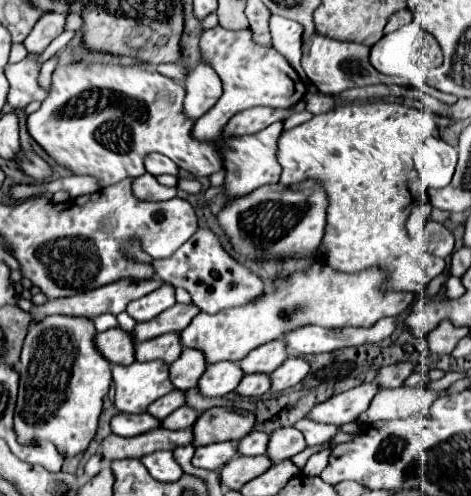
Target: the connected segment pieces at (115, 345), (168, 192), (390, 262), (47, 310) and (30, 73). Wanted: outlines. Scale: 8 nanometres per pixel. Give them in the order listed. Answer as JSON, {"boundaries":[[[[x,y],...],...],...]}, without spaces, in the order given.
{"boundaries":[[[[112,328],[94,336],[96,350],[110,362],[128,366],[134,362],[134,338],[122,328]]],[[[142,174],[132,178],[132,192],[138,200],[154,200],[154,202],[170,200],[176,196],[176,188],[160,186],[152,174]]],[[[360,102],[342,104],[328,114],[314,116],[310,122],[282,132],[278,140],[278,162],[284,168],[280,184],[294,186],[304,180],[314,180],[324,188],[328,196],[326,228],[322,236],[322,246],[326,250],[324,262],[328,266],[346,274],[362,272],[366,268],[382,268],[386,274],[382,284],[384,290],[416,294],[424,292],[430,280],[434,280],[446,268],[444,260],[434,260],[434,256],[418,250],[418,246],[412,244],[408,232],[404,230],[404,222],[416,202],[426,198],[426,186],[418,180],[412,156],[416,146],[432,134],[434,124],[436,120],[432,114],[424,114],[416,108],[406,108],[402,104],[390,102]]],[[[118,280],[114,284],[106,284],[102,288],[96,288],[96,290],[90,290],[90,292],[82,292],[78,296],[70,296],[70,298],[56,298],[56,300],[48,300],[46,304],[42,306],[34,306],[30,310],[30,316],[32,316],[32,322],[40,322],[42,318],[46,316],[52,316],[52,314],[64,314],[64,316],[80,316],[80,318],[88,318],[88,320],[94,320],[96,316],[100,314],[114,314],[118,316],[120,312],[126,310],[126,306],[136,300],[136,298],[142,298],[146,296],[148,292],[152,292],[154,288],[162,286],[162,280],[144,280],[144,282],[128,282],[128,280]]],[[[28,54],[22,62],[7,64],[5,74],[10,82],[8,104],[16,108],[26,108],[32,100],[42,100],[48,94],[38,86],[38,70],[40,66],[34,64],[34,54]]]]}

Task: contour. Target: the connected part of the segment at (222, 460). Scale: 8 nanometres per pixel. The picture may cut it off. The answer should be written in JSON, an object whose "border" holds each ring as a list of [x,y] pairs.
{"border":[[[234,442],[208,444],[202,448],[196,448],[196,452],[192,456],[192,464],[196,468],[206,468],[206,470],[218,472],[232,456],[234,456]]]}

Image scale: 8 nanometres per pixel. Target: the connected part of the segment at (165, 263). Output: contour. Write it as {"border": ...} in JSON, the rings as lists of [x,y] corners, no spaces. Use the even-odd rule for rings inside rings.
{"border":[[[198,228],[194,236],[182,244],[170,258],[152,260],[156,276],[172,286],[182,286],[190,292],[192,302],[208,314],[216,314],[226,308],[244,306],[264,294],[262,280],[250,272],[246,266],[238,264],[230,258],[230,254],[222,248],[220,240],[206,228]]]}

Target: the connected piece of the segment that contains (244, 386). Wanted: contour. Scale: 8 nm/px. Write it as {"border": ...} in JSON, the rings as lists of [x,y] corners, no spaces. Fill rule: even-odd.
{"border":[[[250,374],[240,380],[234,394],[238,396],[262,396],[270,388],[270,378],[266,374]]]}

